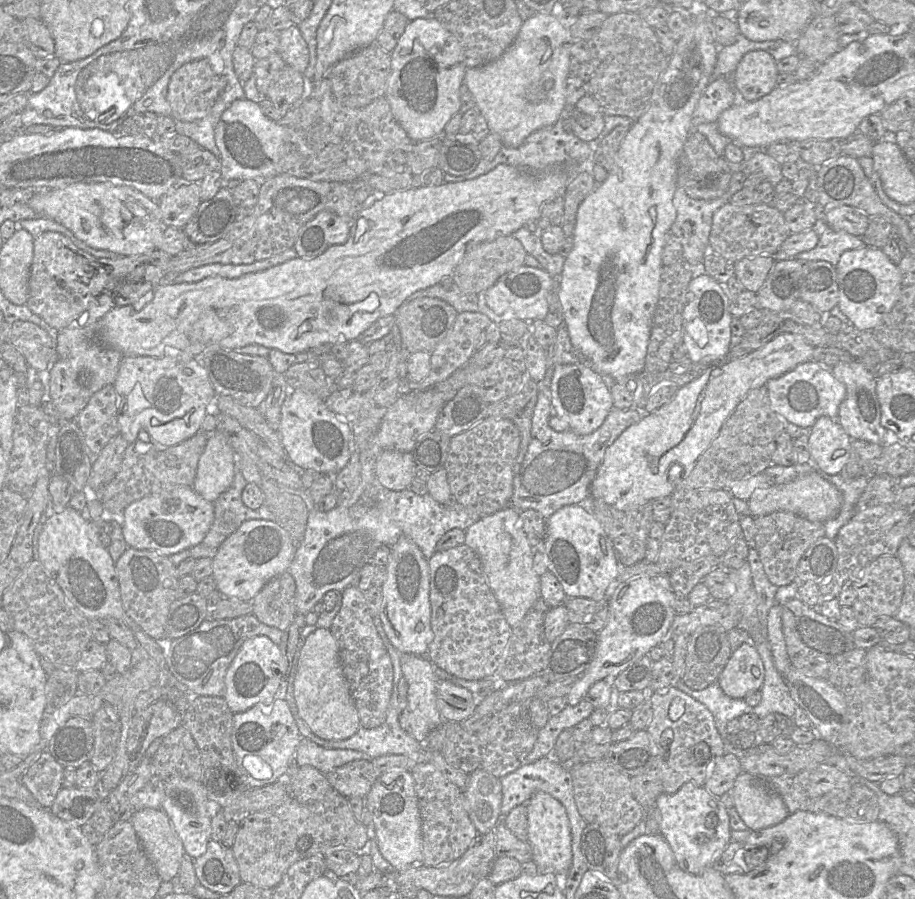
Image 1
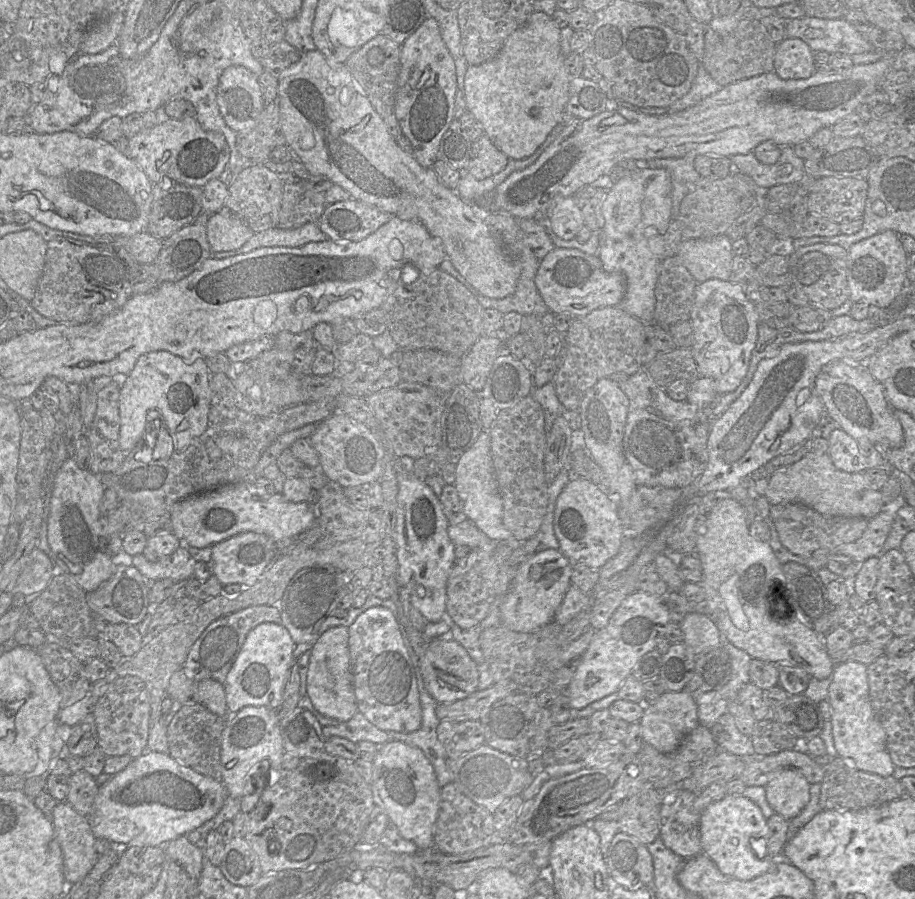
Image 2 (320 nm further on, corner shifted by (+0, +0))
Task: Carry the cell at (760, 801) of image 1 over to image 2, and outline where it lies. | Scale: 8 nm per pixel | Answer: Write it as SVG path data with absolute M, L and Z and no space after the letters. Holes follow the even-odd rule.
M782 769L764 787L767 802L774 813L791 820L807 804L809 786L801 773L793 769Z

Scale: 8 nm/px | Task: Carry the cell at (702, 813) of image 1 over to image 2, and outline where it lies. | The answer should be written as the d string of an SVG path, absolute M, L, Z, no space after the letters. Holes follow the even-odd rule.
M741 794L726 795L713 802L701 813L699 833L702 853L707 855L722 874L737 880L751 880L772 869L779 858L757 857L751 846L751 838L764 838L767 819L760 807Z

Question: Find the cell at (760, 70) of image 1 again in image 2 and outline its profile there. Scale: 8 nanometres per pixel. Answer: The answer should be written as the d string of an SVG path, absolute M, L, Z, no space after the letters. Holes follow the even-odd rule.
M785 38L777 43L774 72L782 79L806 79L815 69L813 50L802 39Z

